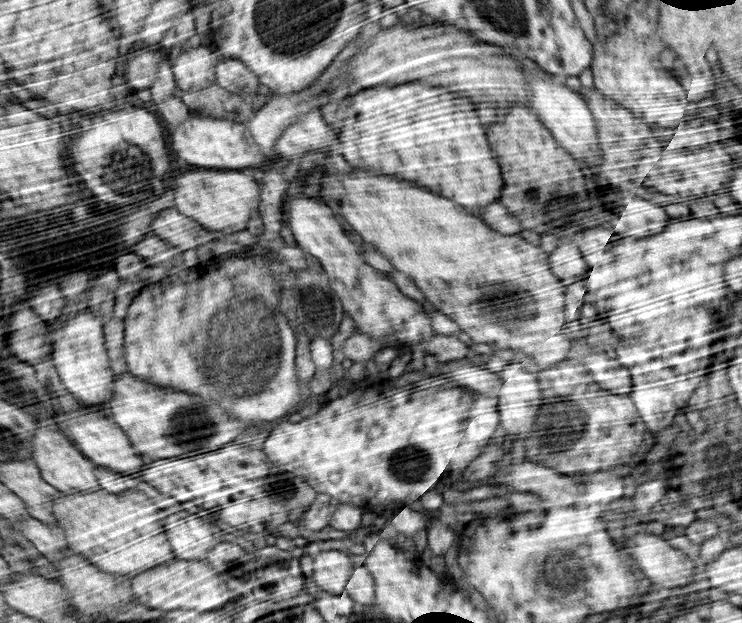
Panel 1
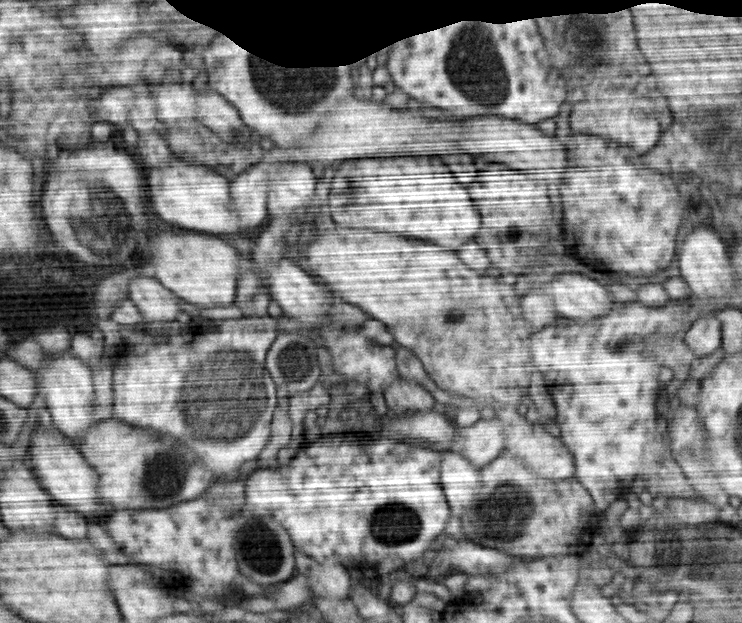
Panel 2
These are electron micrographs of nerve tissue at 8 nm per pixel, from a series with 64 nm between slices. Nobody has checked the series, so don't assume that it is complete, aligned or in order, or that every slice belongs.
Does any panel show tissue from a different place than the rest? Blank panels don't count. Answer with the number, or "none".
none

